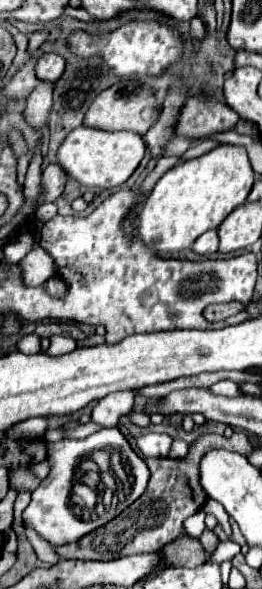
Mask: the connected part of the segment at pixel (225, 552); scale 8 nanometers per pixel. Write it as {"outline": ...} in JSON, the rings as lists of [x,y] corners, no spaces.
{"outline":[[[222,541],[214,553],[208,555],[208,561],[210,563],[222,563],[222,561],[230,561],[236,553],[240,553],[240,545],[234,543],[234,541]]]}

